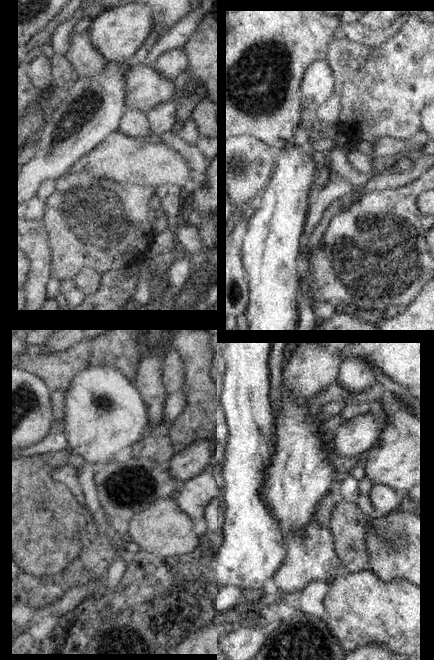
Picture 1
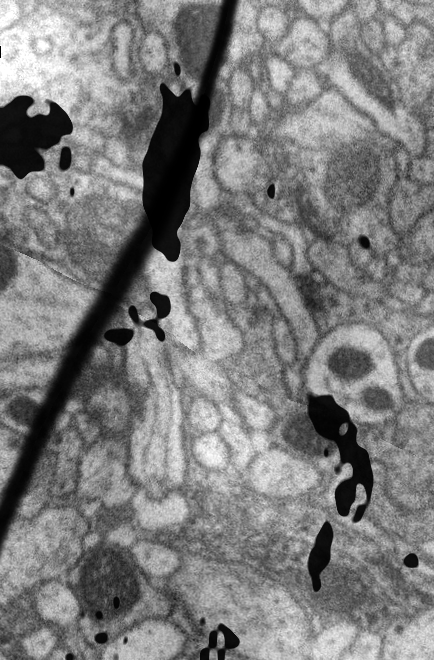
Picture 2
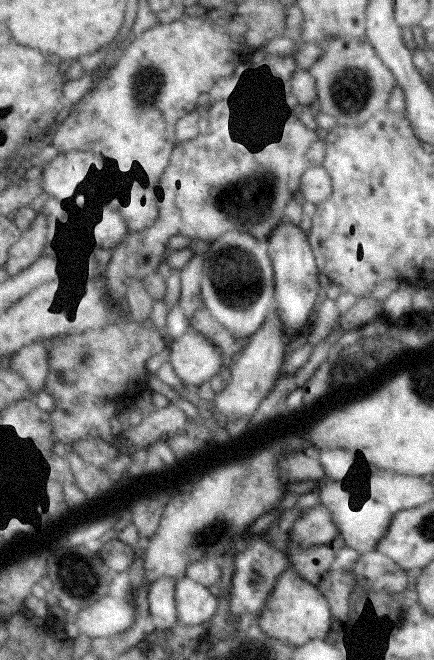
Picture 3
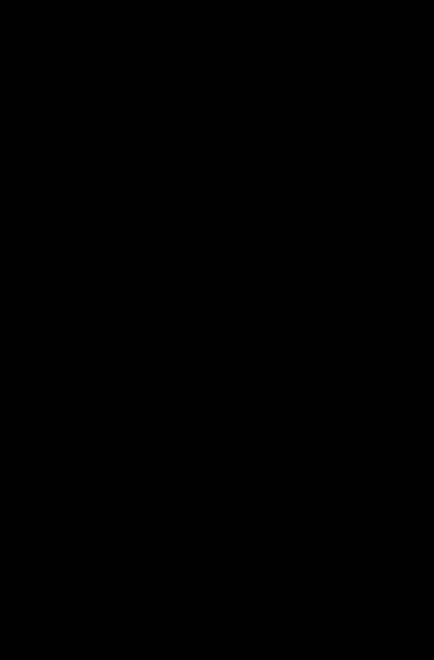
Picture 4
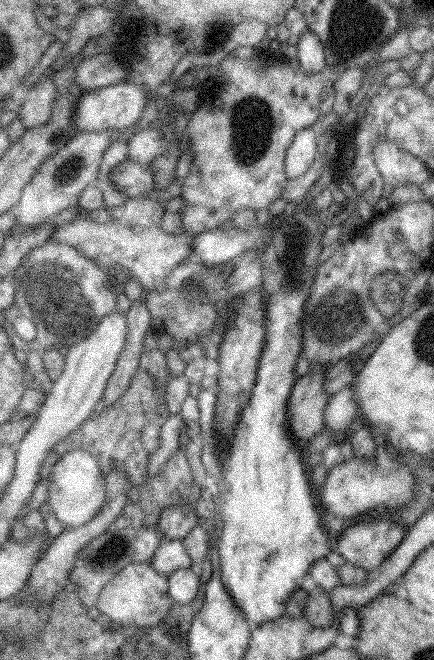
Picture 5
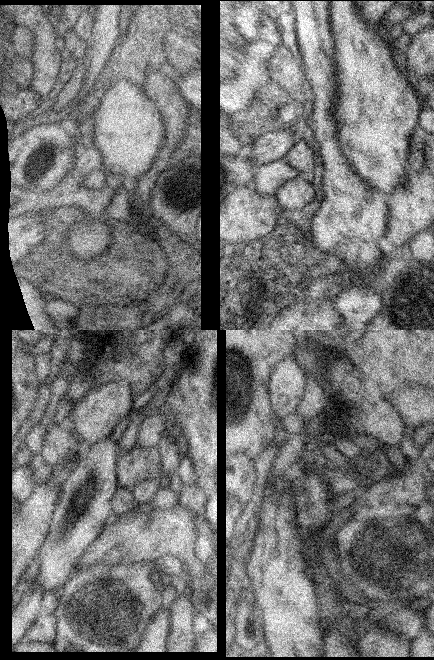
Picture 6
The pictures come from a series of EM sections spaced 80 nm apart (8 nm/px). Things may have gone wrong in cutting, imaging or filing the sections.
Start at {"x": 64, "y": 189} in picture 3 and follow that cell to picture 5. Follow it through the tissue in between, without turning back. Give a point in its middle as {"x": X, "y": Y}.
{"x": 117, "y": 106}

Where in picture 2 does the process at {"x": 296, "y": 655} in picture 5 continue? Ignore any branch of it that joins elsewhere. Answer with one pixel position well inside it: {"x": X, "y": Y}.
{"x": 101, "y": 469}

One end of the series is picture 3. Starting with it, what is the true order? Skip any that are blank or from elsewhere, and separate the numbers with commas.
3, 2, 1, 6, 5

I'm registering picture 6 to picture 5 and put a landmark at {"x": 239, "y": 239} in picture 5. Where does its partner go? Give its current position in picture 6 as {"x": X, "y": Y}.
{"x": 245, "y": 489}

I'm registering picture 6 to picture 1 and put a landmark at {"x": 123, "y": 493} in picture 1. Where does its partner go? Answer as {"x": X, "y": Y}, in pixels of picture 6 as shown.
{"x": 179, "y": 204}

